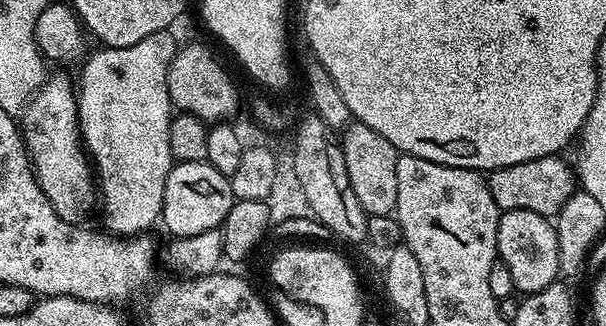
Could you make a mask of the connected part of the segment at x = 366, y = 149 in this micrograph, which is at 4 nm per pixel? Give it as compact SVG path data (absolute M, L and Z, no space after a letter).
M359 123L349 124L342 133L342 148L346 159L346 175L358 203L369 217L391 217L398 203L398 150L378 131Z

